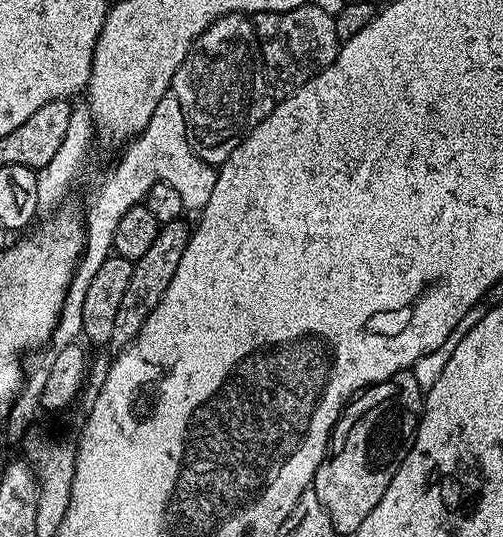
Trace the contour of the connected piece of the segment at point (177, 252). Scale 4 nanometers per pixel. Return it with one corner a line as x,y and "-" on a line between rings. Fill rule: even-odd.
184,218
176,219
170,223
162,223
158,226
155,241
147,248
147,253
139,257
133,264
133,273
131,275
131,285
127,285
127,294
123,297
123,305
119,305
119,313
115,317
115,330
111,332
109,343
117,349
124,349
136,339
137,335
143,329
143,321
151,317
151,313
163,301
163,293
167,293
167,285
171,285
171,277
175,277
175,269
179,269
179,261
183,257
183,249
187,249
189,236
191,234
190,224
185,224

